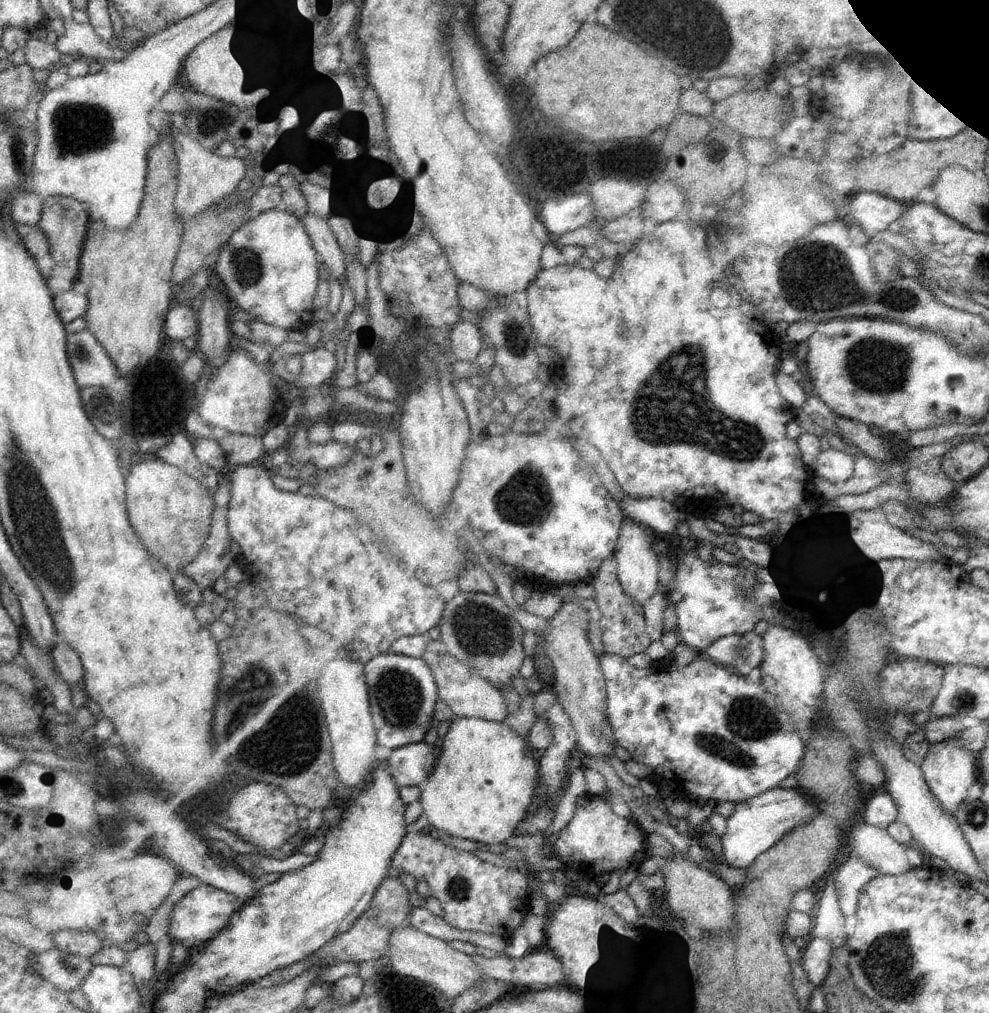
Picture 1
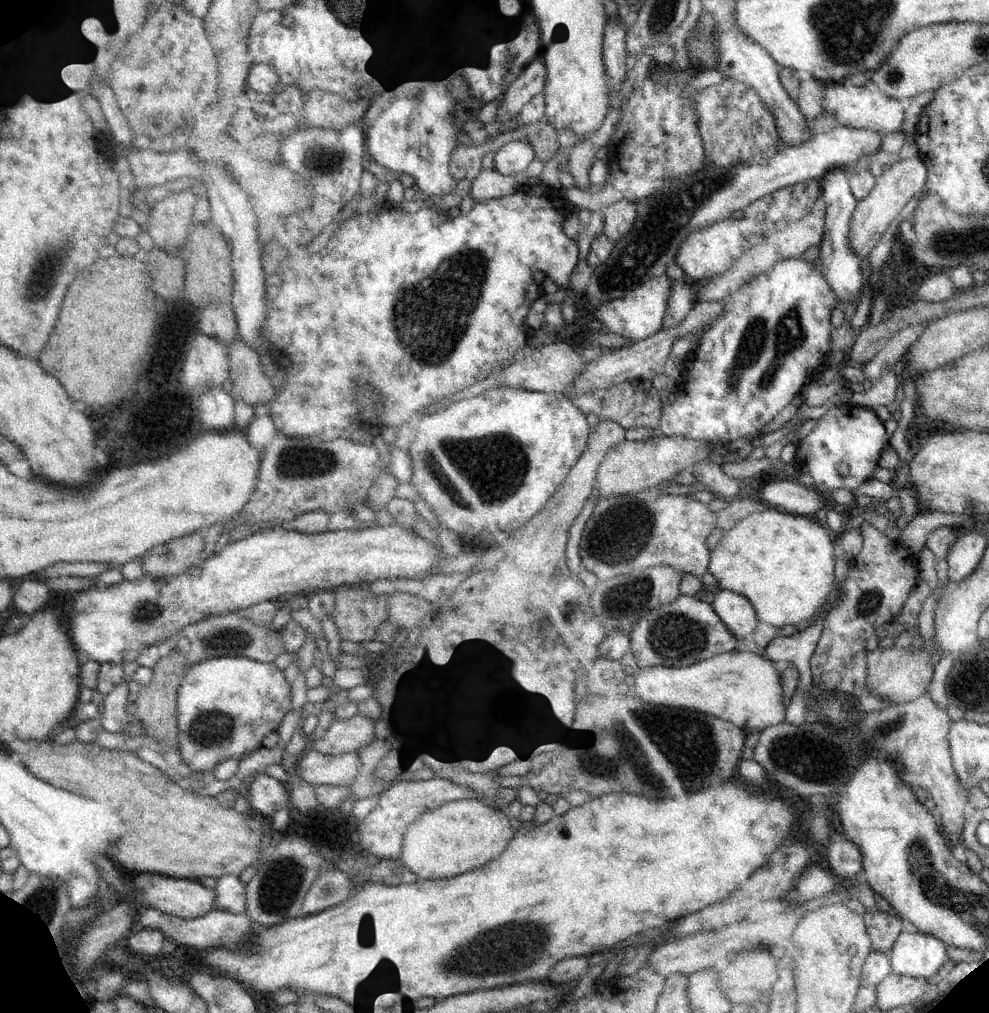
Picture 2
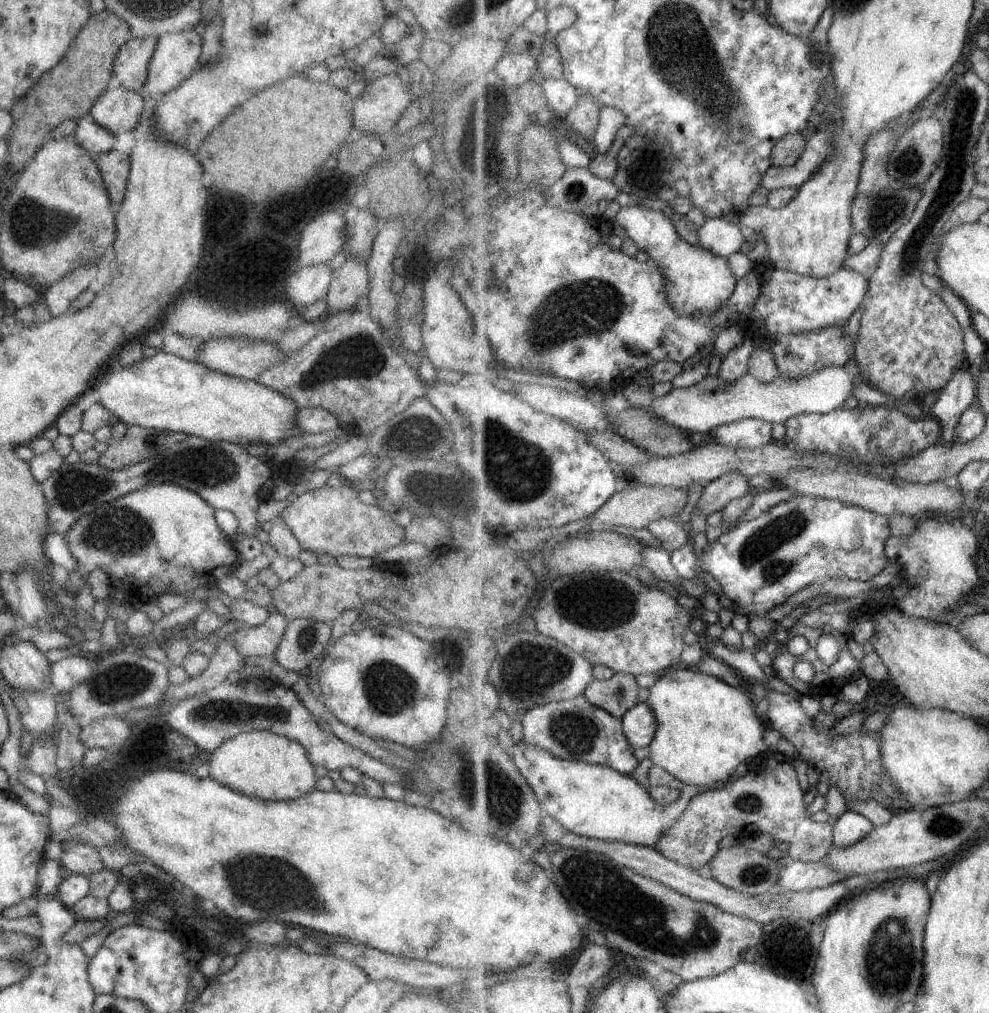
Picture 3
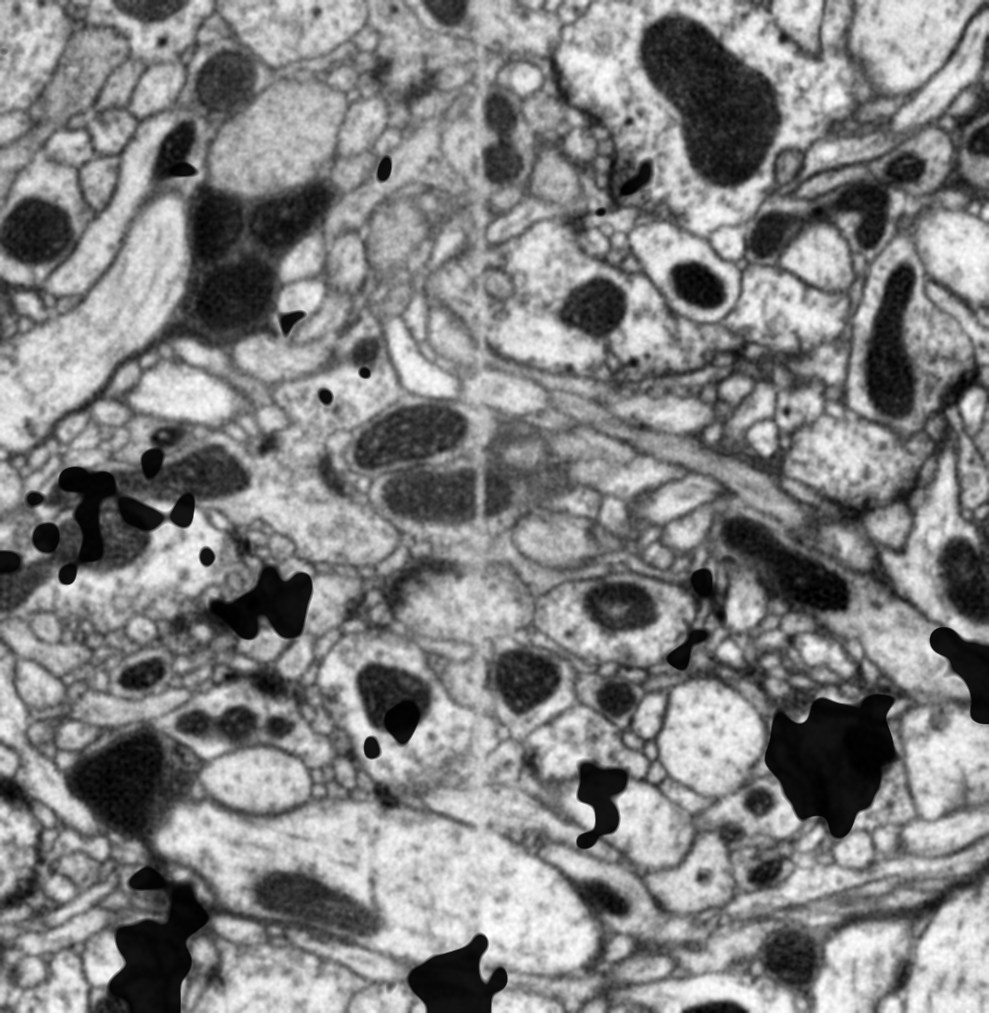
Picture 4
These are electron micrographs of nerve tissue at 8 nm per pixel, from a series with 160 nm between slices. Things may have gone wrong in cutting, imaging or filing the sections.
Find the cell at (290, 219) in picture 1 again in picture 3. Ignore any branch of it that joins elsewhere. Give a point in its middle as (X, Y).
(161, 539)

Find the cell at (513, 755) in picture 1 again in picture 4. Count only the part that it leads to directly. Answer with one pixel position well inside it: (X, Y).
(712, 737)

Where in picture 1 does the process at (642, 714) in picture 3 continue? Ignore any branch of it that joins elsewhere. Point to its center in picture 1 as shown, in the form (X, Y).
(409, 767)

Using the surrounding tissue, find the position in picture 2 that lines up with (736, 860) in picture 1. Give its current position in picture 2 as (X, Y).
(882, 324)

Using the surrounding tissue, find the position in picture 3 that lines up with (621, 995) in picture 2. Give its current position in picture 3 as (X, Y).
(315, 978)

